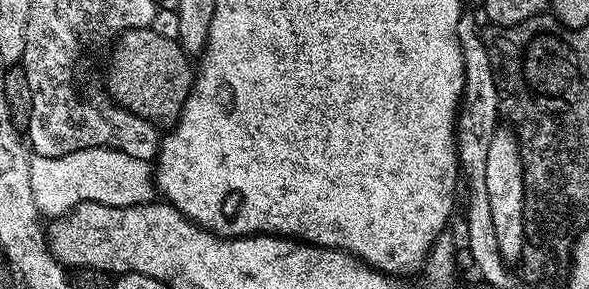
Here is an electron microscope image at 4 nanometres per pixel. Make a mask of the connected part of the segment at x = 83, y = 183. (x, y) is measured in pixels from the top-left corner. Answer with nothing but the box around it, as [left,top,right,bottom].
[30,146,156,220]

